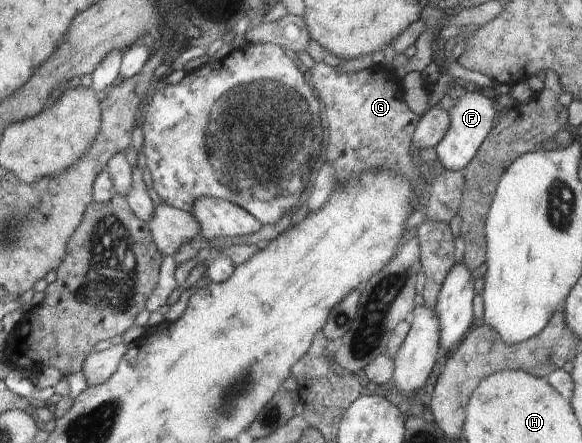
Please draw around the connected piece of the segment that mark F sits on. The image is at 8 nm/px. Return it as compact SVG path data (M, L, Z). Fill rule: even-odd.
M460 89L454 94L454 105L448 114L450 117L449 129L433 150L436 152L436 159L445 169L457 172L465 168L476 156L483 140L492 130L493 121L497 118L498 113L493 110L491 101L481 92L481 89L469 92Z

